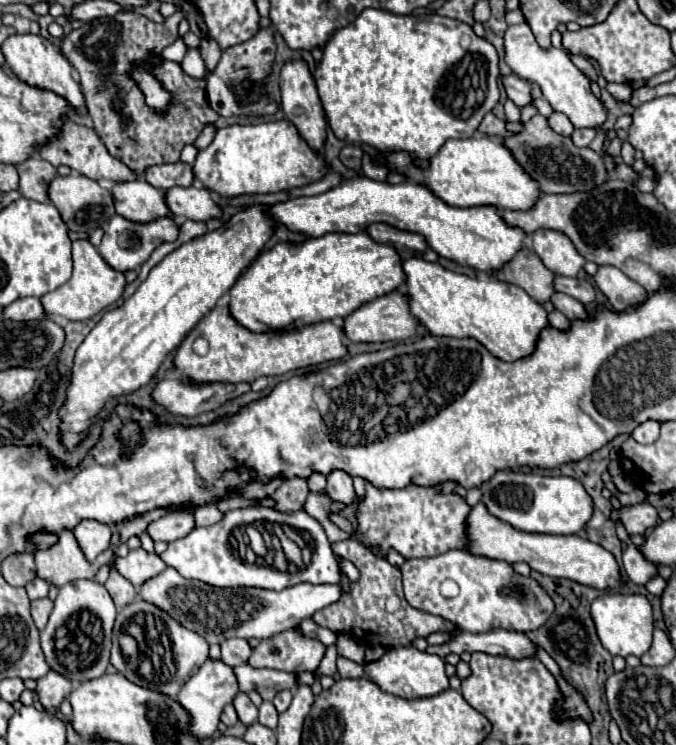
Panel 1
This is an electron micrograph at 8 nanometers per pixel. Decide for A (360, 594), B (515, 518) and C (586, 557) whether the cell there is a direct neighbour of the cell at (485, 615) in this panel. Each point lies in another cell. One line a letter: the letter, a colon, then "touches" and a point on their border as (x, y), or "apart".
A: touches (421, 609)
B: apart
C: touches (488, 557)

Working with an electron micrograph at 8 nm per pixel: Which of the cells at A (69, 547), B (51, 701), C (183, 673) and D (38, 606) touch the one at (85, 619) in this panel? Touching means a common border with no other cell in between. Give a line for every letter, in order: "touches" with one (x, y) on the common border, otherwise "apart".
A: touches (73, 580)
B: touches (63, 676)
C: touches (111, 636)
D: touches (48, 617)

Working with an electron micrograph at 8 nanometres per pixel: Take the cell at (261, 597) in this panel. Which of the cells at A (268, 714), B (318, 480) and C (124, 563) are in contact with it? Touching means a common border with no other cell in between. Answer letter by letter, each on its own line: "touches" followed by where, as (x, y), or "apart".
A: apart
B: apart
C: touches (151, 577)

